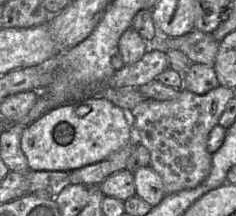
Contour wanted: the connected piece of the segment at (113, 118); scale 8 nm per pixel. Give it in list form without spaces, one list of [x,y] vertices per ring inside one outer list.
[[[103,97],[66,103],[24,127],[21,149],[31,171],[72,172],[108,158],[126,145],[133,125],[129,113]]]

